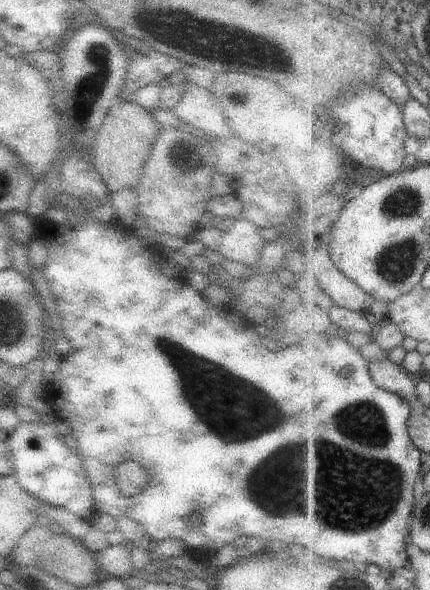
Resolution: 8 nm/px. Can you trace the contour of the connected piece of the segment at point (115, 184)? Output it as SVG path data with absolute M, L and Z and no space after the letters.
M118 98L110 105L104 122L95 136L93 144L95 165L112 194L124 189L138 194L139 182L145 171L161 126L152 113L136 101L125 101Z

